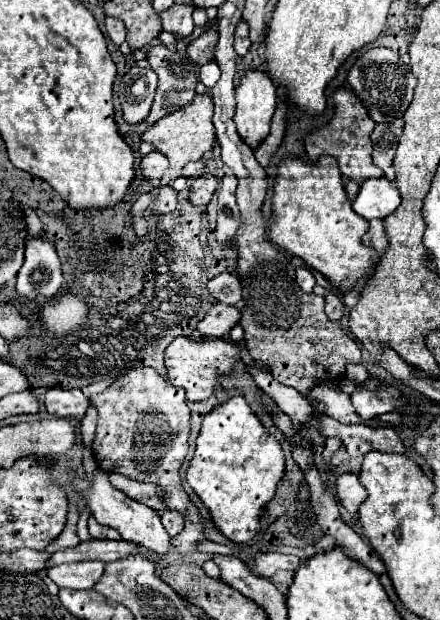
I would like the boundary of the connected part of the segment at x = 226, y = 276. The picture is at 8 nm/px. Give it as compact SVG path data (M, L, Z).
M222 273L214 277L212 281L208 281L208 291L216 301L228 305L234 305L242 299L240 277L236 277L236 273Z

